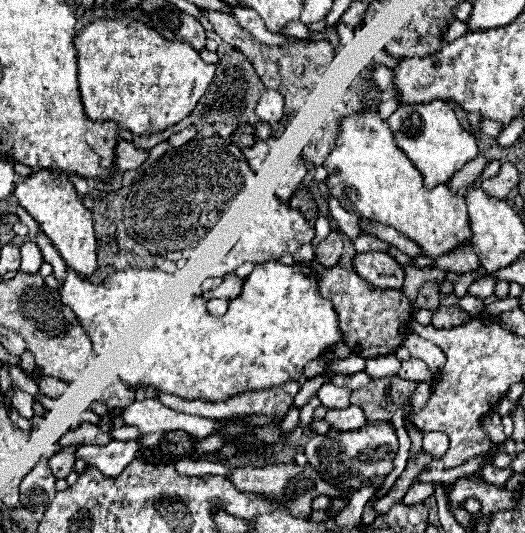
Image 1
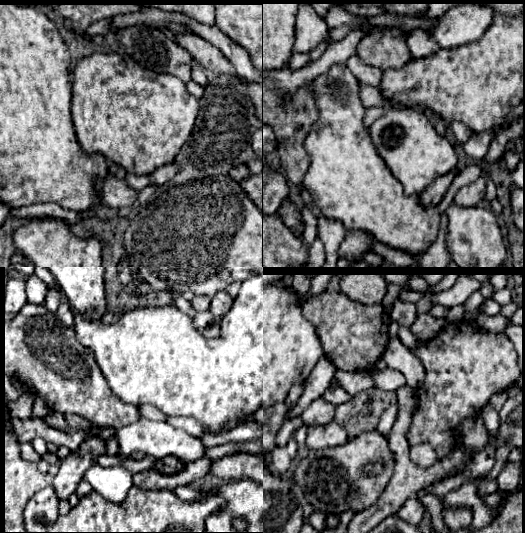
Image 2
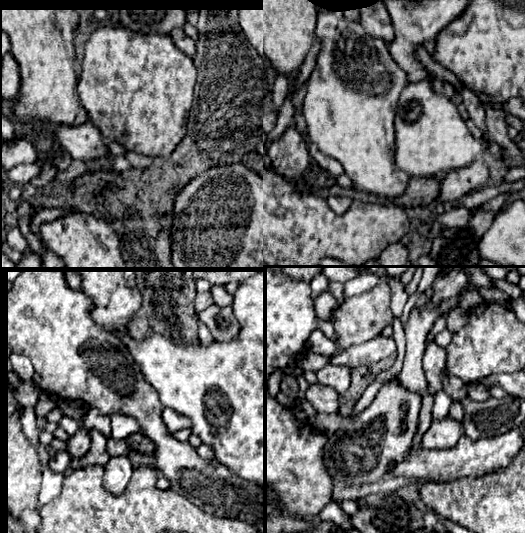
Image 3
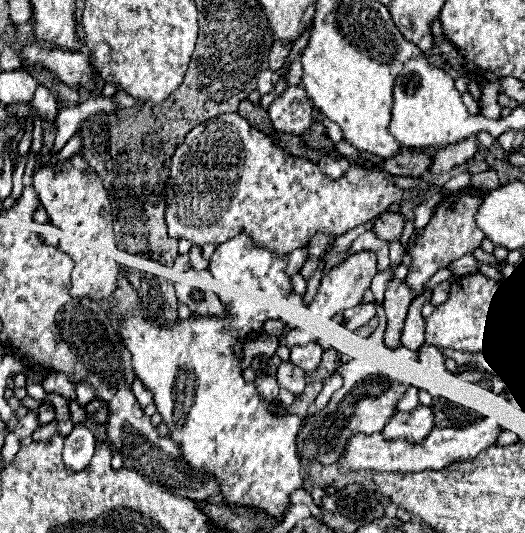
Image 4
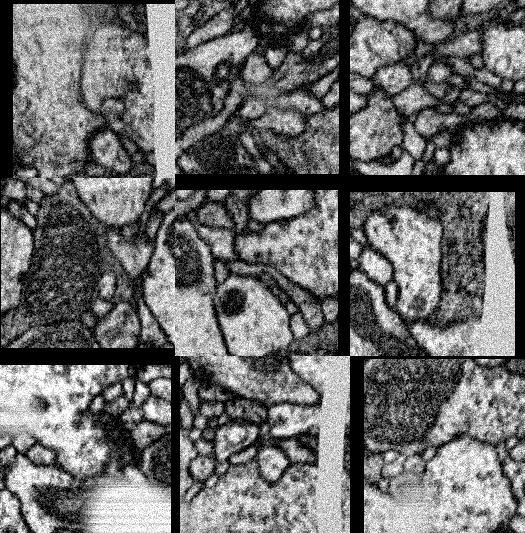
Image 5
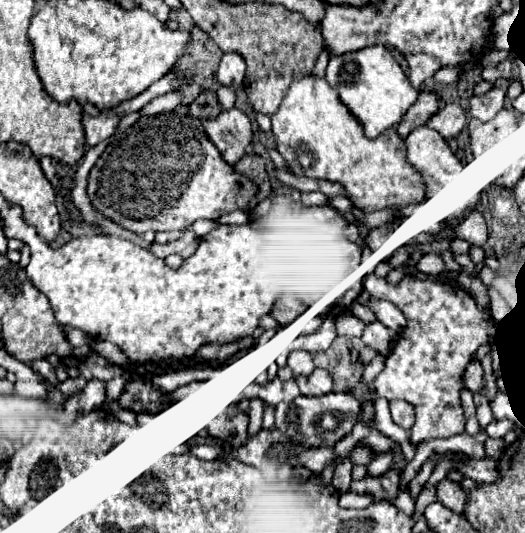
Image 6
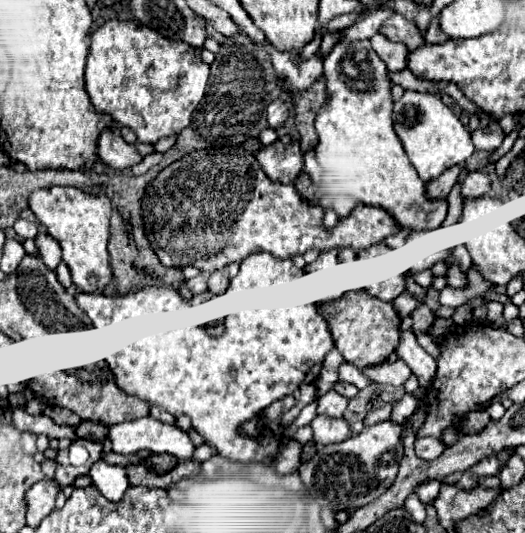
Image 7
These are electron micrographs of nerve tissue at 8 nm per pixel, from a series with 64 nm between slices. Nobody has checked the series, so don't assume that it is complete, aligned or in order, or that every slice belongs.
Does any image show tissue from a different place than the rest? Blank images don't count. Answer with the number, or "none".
none

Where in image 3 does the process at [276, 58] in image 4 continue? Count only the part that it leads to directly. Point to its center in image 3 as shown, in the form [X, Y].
[281, 89]

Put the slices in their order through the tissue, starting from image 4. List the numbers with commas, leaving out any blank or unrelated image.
4, 3, 5, 7, 2, 1, 6

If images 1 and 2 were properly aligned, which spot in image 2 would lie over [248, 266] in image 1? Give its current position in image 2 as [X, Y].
[239, 280]

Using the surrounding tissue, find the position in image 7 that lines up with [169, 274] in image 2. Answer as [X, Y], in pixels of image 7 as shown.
[170, 245]

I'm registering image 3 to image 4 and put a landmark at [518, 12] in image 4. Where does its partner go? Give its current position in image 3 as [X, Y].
[516, 29]

